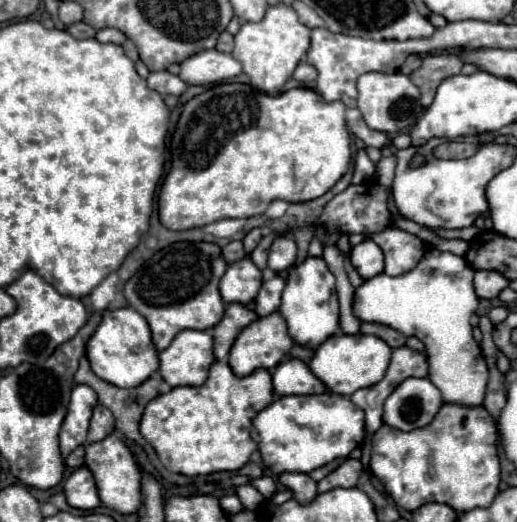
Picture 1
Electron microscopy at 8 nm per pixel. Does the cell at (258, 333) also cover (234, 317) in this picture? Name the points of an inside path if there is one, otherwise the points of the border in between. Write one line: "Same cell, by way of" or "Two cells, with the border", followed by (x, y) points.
Two cells, with the border (227, 364), (229, 352), (238, 335), (248, 325), (254, 324), (254, 321), (257, 321), (259, 318)

